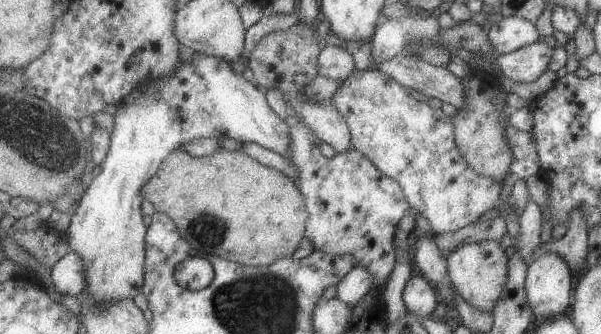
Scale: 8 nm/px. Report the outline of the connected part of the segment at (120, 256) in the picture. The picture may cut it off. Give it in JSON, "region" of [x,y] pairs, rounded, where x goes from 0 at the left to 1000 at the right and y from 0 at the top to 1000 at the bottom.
{"region":[[[338,159],[328,162],[318,186],[303,186],[301,210],[295,210],[295,222],[288,234],[265,234],[265,240],[253,240],[228,263],[215,293],[208,293],[208,305],[196,317],[195,338],[191,341],[193,371],[190,392],[186,395],[186,440],[181,473],[170,491],[170,518],[155,539],[151,557],[141,578],[141,593],[135,602],[133,626],[126,641],[111,656],[111,692],[116,710],[116,731],[121,749],[128,751],[141,775],[141,796],[145,796],[145,838],[148,838],[148,856],[145,856],[145,880],[155,886],[155,910],[161,916],[171,916],[171,910],[185,910],[185,904],[195,904],[205,898],[205,892],[225,892],[231,886],[235,874],[240,874],[243,853],[243,790],[246,781],[246,683],[245,665],[241,665],[241,635],[238,635],[238,611],[241,611],[240,563],[246,554],[248,542],[255,539],[255,530],[266,515],[268,503],[275,491],[275,482],[288,455],[304,443],[311,425],[321,425],[321,419],[331,419],[331,413],[388,413],[396,425],[428,425],[446,443],[456,449],[471,467],[483,470],[488,461],[488,401],[486,377],[479,359],[468,353],[448,311],[444,299],[444,278],[439,266],[431,260],[423,240],[411,240],[408,222],[398,222],[391,216],[386,186],[378,186],[373,174],[361,174],[361,168],[348,168]]]}

